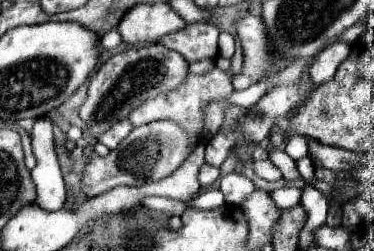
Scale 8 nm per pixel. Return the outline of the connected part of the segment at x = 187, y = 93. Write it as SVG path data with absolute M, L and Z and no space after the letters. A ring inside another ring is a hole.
M214 67L212 71L208 71L206 75L194 75L194 73L188 73L184 83L180 87L176 87L176 91L170 91L168 95L158 95L156 99L150 99L148 103L142 103L140 107L136 107L136 111L132 111L132 115L128 115L128 119L122 119L120 123L112 125L110 131L106 131L104 135L100 135L98 139L102 139L102 143L108 145L108 149L114 149L130 131L132 127L138 127L138 125L144 125L144 123L150 123L150 121L156 121L156 119L172 119L176 121L178 125L182 125L190 137L198 139L200 141L200 129L202 129L202 107L212 101L212 99L224 99L232 93L232 79L220 71L218 67Z

